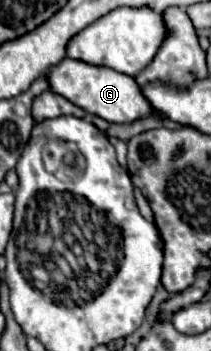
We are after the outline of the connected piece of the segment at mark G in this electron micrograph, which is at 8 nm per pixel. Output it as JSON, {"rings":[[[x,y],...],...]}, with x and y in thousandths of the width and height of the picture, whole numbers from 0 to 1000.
{"rings":[[[299,165],[270,188],[232,194],[213,222],[242,262],[318,279],[336,296],[393,308],[412,325],[479,330],[507,348],[630,348],[725,319],[706,291],[668,268],[649,234],[621,217],[592,217],[498,188],[441,188],[384,171]]]}

